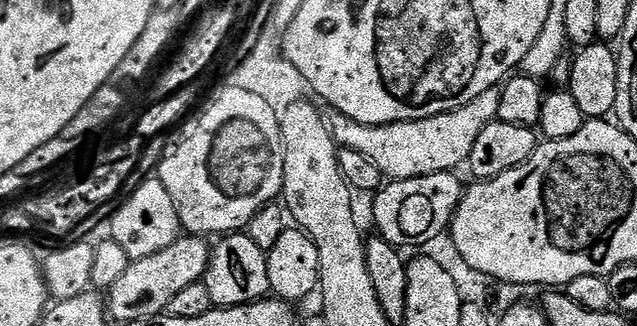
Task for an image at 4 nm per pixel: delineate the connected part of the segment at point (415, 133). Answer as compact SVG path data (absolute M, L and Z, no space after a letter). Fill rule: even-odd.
M499 87L491 88L486 90L486 94L474 98L474 102L470 102L465 108L455 108L421 120L393 124L363 124L354 122L354 118L348 118L337 108L328 108L324 112L324 121L340 148L358 150L358 154L366 154L366 158L370 158L370 162L374 162L374 166L378 166L378 170L382 170L382 174L389 181L418 178L422 175L451 172L459 169L459 164L463 165L467 161L470 150L474 150L474 142L478 142L478 134L482 134L482 130L486 130L486 126L496 119L500 106L500 91Z

